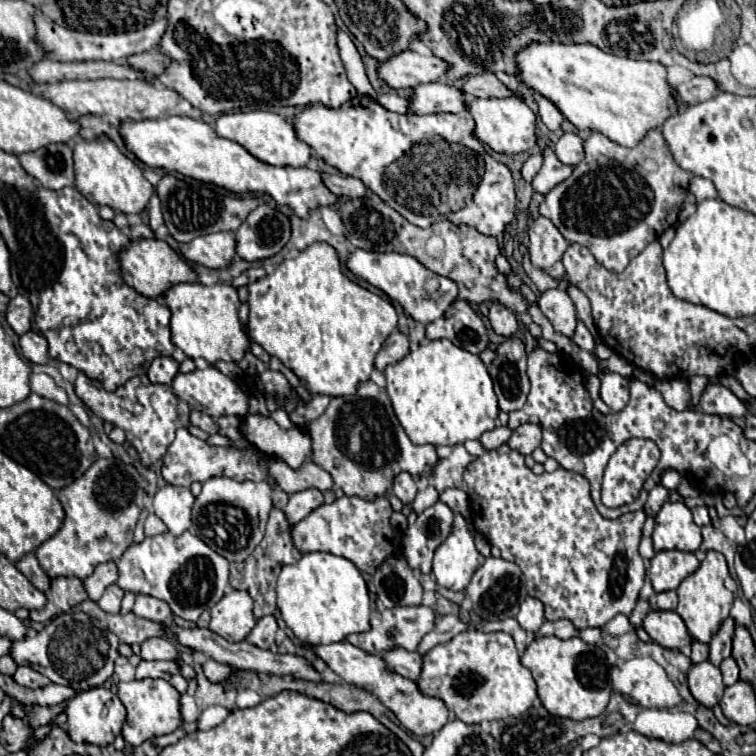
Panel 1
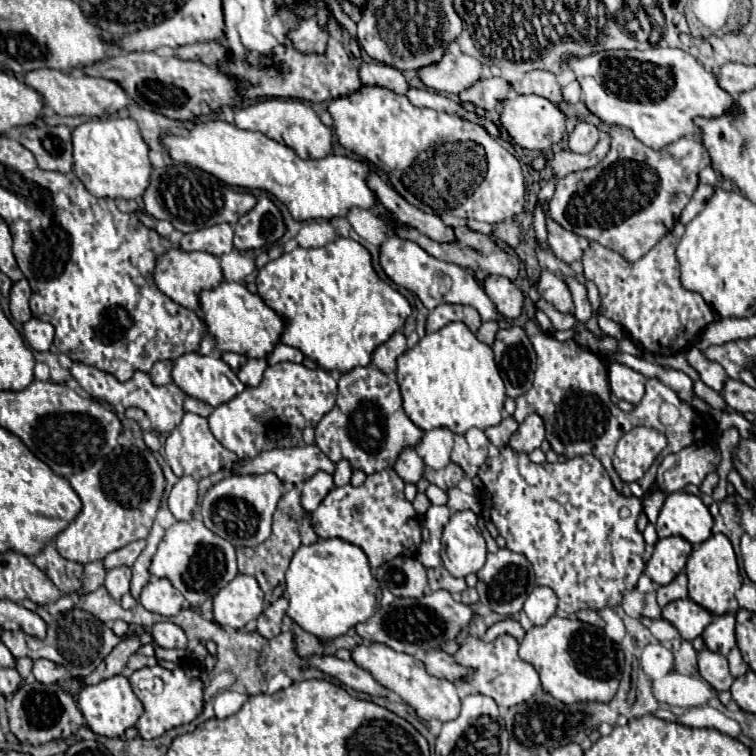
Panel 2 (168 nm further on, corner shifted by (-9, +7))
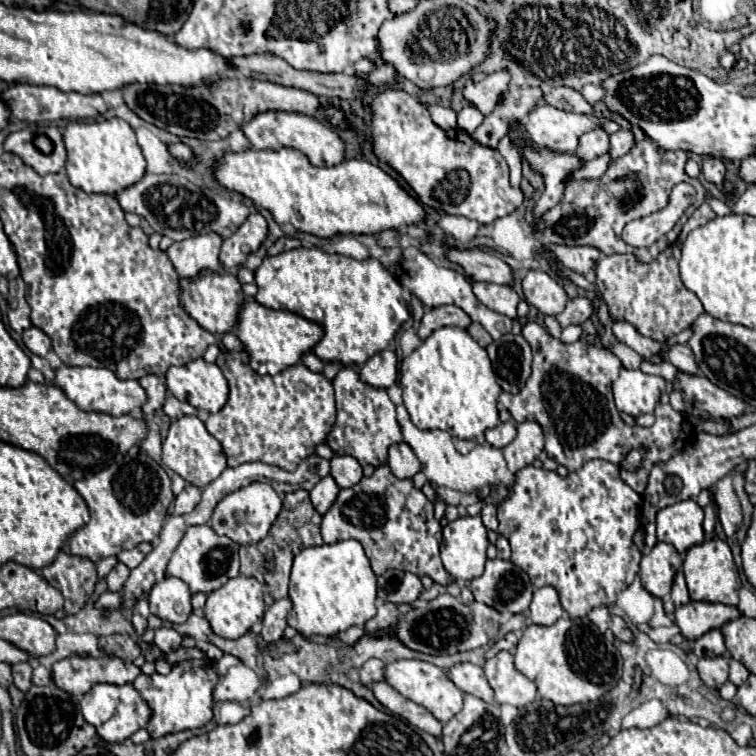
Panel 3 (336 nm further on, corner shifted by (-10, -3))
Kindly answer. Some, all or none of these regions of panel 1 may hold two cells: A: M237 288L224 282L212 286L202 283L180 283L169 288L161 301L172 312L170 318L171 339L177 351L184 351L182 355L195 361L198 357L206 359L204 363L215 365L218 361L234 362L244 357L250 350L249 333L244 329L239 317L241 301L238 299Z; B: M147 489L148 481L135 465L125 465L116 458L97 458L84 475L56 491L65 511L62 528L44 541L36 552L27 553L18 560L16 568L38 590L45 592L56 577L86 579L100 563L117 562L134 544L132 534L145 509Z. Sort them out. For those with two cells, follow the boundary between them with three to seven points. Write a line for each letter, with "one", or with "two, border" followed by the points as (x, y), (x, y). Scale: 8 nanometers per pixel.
A: one
B: two, border (35, 552), (34, 554), (39, 565), (53, 579)

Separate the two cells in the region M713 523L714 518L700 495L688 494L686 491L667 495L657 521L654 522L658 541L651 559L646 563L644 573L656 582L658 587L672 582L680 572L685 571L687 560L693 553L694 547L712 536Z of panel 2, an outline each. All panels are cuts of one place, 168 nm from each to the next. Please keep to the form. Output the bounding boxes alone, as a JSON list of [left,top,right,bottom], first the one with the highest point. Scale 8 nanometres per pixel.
[[654,491,714,545],[644,536,694,587]]

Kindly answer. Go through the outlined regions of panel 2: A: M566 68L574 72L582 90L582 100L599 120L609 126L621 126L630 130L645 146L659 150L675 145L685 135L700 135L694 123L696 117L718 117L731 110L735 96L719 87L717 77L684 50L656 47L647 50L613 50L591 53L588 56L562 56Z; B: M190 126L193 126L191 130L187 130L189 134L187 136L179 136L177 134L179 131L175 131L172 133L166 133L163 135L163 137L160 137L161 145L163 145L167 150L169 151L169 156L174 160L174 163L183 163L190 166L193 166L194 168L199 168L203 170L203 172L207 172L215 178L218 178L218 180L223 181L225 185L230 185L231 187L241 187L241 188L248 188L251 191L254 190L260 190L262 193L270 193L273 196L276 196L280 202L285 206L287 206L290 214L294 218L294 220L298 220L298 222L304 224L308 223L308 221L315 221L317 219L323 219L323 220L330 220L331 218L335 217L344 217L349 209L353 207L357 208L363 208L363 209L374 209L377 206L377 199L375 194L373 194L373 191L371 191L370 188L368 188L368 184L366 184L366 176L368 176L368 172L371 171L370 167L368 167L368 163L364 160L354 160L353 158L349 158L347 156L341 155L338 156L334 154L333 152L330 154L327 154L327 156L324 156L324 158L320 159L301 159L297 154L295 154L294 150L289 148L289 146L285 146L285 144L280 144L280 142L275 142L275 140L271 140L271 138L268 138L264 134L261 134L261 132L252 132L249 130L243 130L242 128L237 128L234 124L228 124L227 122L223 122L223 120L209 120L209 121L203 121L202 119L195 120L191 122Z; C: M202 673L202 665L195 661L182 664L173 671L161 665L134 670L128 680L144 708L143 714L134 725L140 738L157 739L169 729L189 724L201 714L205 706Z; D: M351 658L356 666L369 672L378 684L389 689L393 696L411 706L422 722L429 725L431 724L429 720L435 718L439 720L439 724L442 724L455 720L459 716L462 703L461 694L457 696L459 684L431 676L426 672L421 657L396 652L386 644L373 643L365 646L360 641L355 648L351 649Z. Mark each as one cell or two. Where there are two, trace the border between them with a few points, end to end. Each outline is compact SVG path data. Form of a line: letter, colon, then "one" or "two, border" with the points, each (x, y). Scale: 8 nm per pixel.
A: one
B: one
C: one
D: one

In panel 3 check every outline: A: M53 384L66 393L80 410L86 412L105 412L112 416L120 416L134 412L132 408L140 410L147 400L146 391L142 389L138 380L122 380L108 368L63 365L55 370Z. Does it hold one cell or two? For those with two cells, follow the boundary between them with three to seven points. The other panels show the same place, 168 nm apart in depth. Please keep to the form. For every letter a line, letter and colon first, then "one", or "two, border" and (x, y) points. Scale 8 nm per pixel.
A: one

